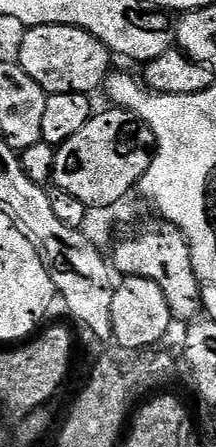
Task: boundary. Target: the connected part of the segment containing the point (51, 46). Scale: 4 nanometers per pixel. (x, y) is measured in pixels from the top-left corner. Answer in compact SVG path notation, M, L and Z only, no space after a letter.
M70 25L29 27L22 37L19 65L42 85L49 95L78 93L88 95L105 86L113 56L98 37Z

